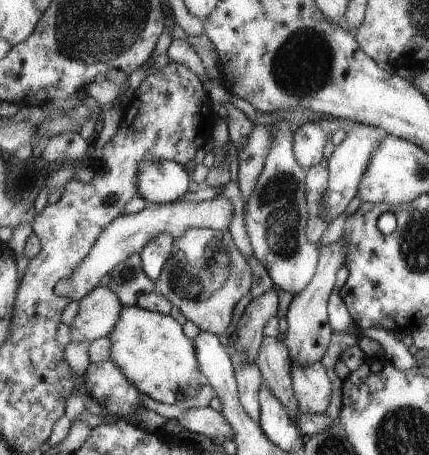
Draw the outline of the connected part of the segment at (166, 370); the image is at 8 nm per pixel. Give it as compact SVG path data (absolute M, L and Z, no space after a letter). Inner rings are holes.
M137 305L124 307L109 338L112 340L112 362L121 367L138 391L152 400L172 405L183 399L194 398L202 389L205 376L198 366L197 347L188 340L172 316L142 310Z

